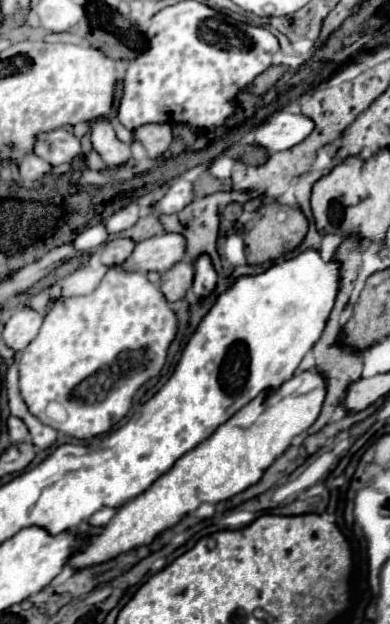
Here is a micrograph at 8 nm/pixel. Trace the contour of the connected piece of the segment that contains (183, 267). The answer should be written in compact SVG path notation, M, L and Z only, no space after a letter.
M181 260L173 270L167 270L161 278L161 290L169 302L181 300L191 288L195 276L195 266L191 260Z

